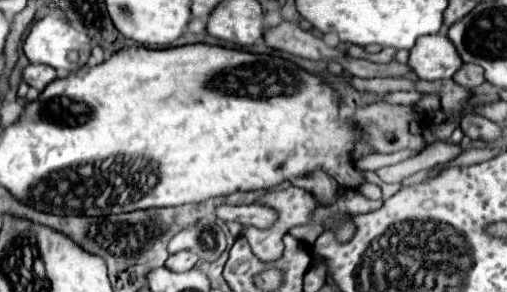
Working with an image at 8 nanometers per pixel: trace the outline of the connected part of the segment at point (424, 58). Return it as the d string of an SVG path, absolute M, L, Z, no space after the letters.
M432 34L416 40L408 64L422 80L442 80L452 78L462 66L462 60L446 34Z

